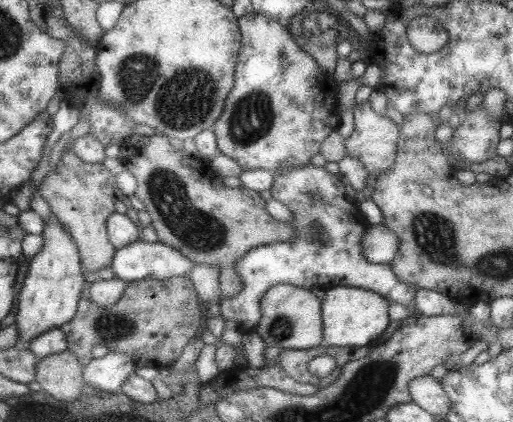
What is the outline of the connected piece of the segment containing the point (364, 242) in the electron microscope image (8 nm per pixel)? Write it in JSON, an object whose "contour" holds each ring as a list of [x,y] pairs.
{"contour":[[[382,223],[370,224],[362,230],[360,251],[362,251],[362,257],[368,262],[388,265],[398,252],[398,239],[394,232],[384,227]]]}

